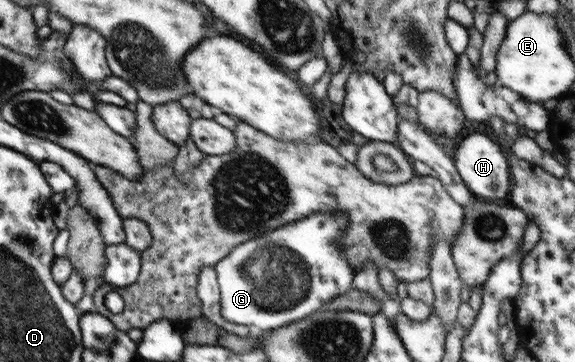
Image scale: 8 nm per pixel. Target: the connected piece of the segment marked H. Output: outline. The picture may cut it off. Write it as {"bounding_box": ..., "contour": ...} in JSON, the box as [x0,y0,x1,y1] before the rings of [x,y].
{"bounding_box":[455,133,512,202],"contour":[[[471,133],[467,135],[455,150],[455,167],[476,197],[482,196],[487,202],[507,198],[512,183],[511,169],[501,145],[488,134]]]}

